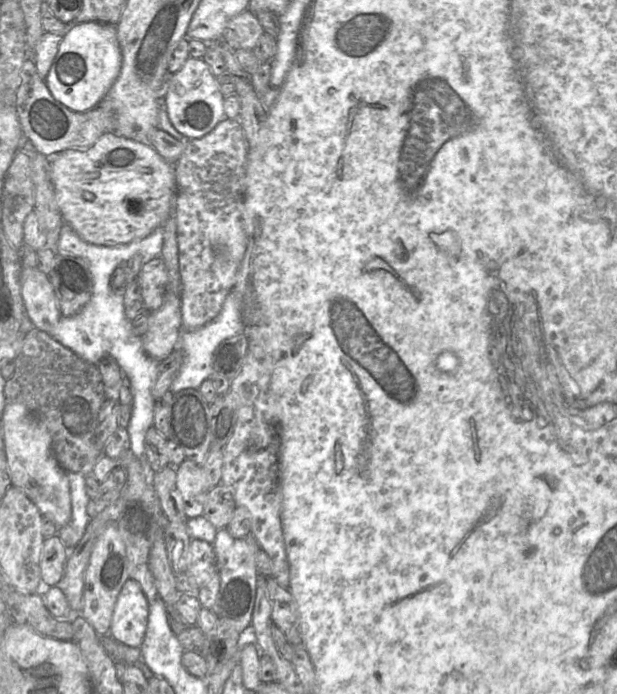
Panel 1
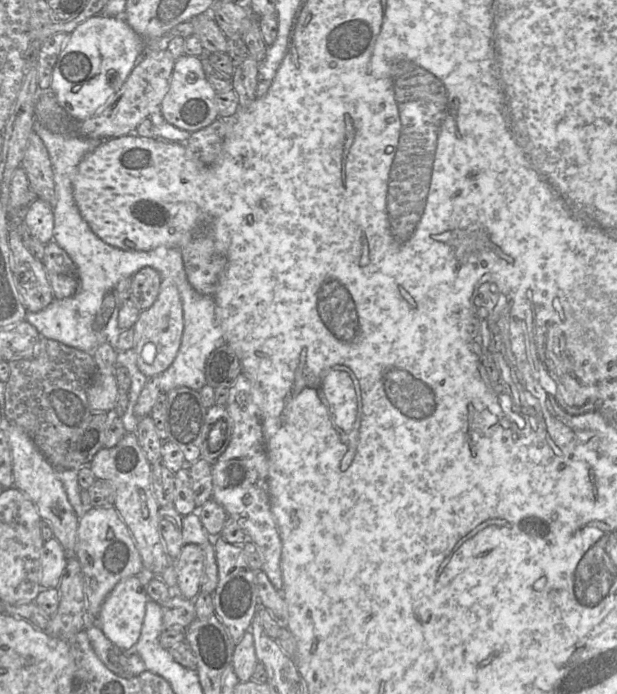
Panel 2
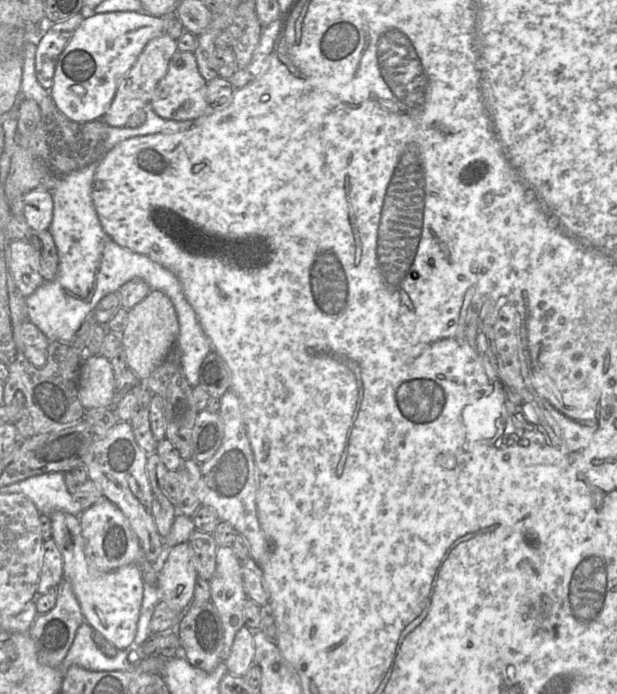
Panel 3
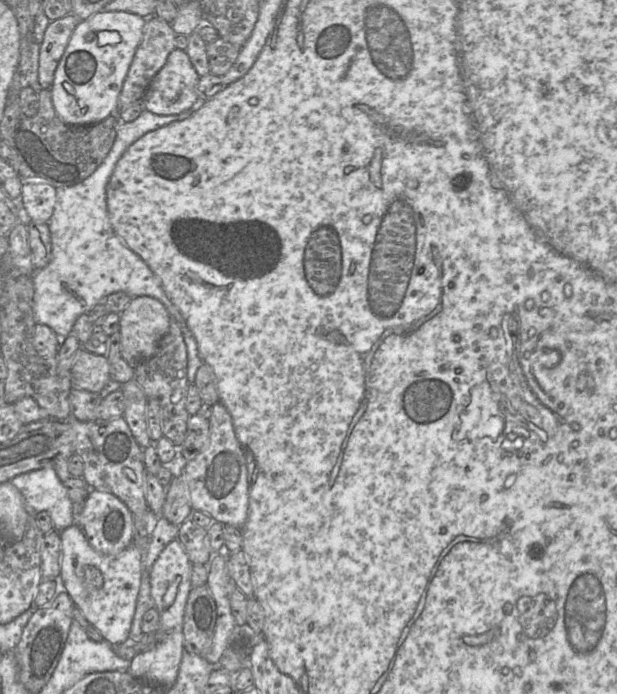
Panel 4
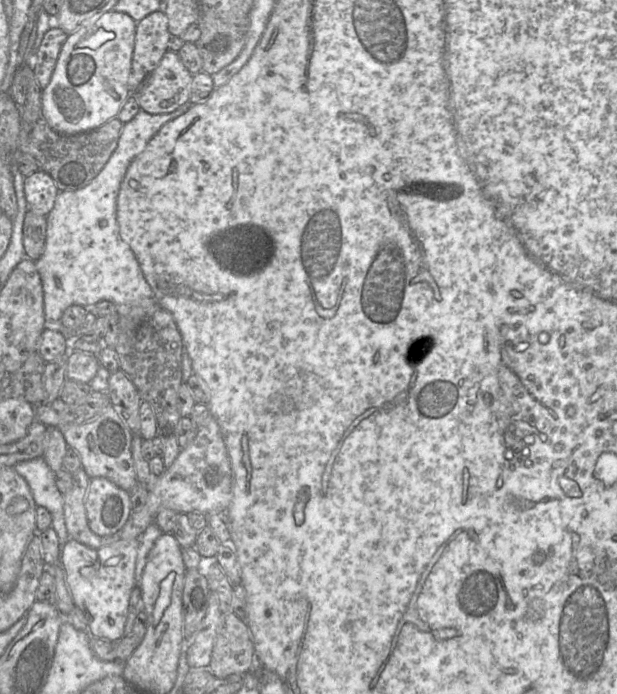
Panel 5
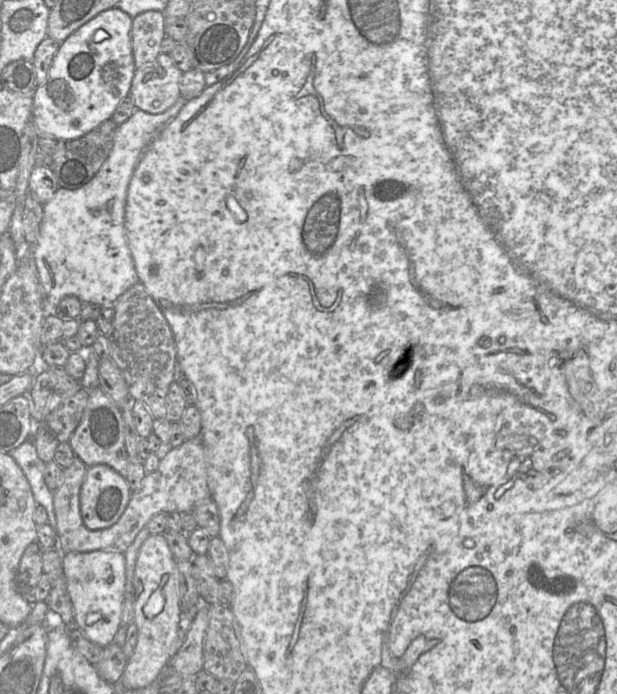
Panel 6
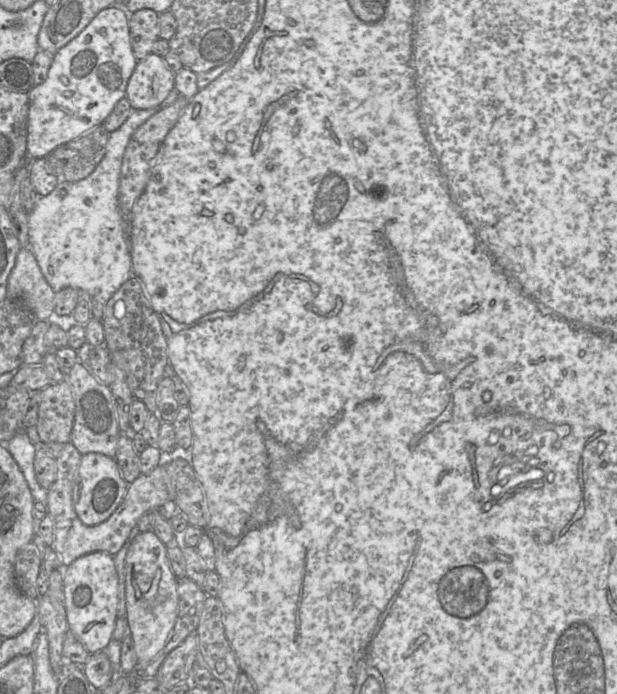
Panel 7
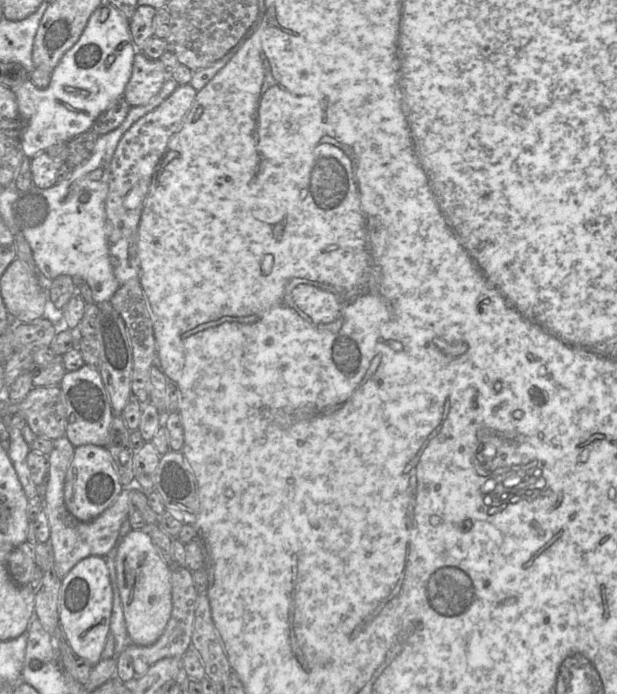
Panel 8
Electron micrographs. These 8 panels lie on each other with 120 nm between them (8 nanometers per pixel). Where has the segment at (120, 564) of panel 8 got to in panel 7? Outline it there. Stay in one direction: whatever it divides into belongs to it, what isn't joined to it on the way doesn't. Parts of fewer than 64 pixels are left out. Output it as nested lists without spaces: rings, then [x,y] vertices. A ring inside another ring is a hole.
[[[153,531],[140,532],[133,539],[125,558],[125,616],[138,663],[149,663],[168,641],[178,614],[177,579],[171,570],[165,544]]]

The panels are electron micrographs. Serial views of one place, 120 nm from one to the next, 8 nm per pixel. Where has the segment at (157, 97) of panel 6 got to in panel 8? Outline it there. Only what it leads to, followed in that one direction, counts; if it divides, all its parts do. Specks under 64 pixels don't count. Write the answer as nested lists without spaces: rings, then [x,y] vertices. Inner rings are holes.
[[[142,52],[135,54],[131,77],[124,91],[130,107],[145,105],[156,96],[168,73],[159,59],[151,59]]]

